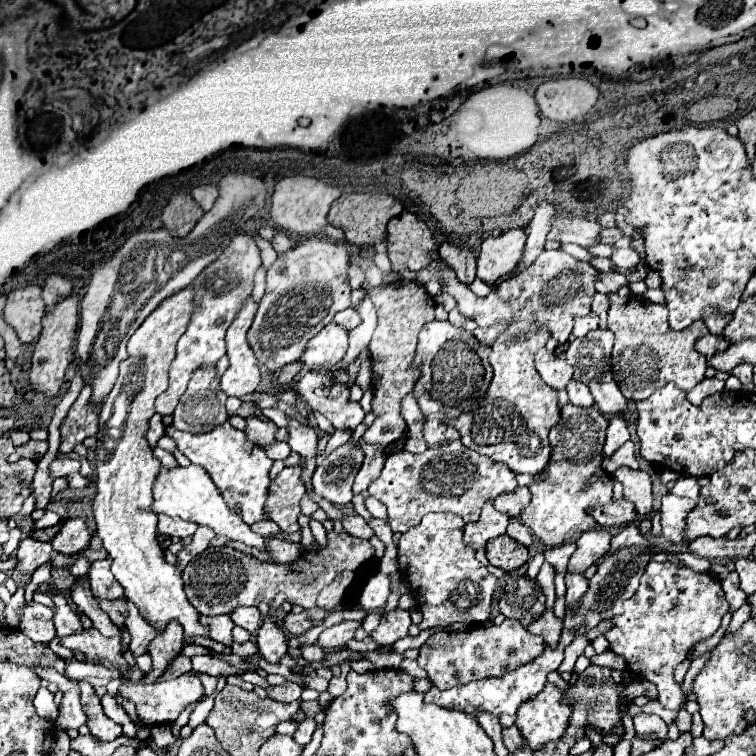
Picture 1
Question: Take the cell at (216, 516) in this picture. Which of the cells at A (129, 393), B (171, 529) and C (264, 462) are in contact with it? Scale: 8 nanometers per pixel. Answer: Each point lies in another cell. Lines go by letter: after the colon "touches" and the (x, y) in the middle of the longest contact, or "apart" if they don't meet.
A: touches (152, 494)
B: touches (179, 517)
C: touches (221, 493)

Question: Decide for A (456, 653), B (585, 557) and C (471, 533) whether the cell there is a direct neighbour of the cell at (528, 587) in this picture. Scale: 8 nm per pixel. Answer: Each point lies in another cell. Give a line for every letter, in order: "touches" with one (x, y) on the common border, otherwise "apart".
A: touches (518, 621)
B: apart
C: apart

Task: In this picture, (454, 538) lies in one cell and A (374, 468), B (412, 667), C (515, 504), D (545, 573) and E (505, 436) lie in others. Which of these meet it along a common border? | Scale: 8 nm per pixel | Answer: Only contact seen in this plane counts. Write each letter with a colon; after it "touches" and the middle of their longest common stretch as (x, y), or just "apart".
A: apart
B: apart
C: apart
D: apart
E: apart

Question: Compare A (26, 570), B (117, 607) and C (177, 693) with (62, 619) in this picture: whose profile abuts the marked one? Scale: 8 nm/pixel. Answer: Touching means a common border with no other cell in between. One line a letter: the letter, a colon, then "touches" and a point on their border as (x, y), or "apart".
A: apart
B: apart
C: apart

